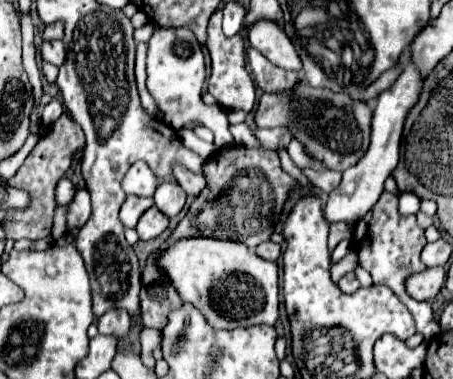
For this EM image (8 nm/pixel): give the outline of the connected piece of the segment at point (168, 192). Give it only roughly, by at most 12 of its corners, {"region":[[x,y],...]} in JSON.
{"region":[[163,180],[155,206],[171,218],[183,210],[185,192]]}

